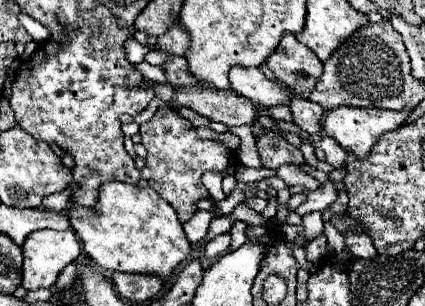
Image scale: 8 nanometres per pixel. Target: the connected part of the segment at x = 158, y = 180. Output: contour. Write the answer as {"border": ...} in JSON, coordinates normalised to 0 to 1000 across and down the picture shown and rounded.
{"border":[[[376,350],[367,376],[329,415],[334,474],[348,487],[344,546],[325,611],[358,611],[381,650],[391,650],[419,696],[419,722],[438,729],[461,683],[471,650],[494,650],[485,611],[471,598],[485,559],[532,565],[546,539],[546,493],[518,461],[480,461],[461,441],[461,422],[433,382],[414,376],[395,350]]]}

